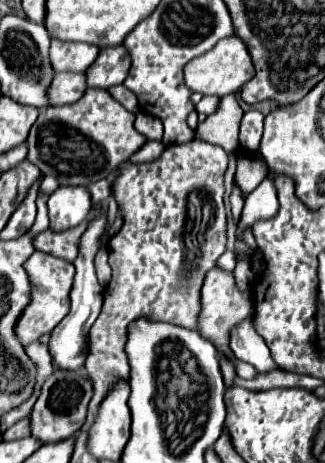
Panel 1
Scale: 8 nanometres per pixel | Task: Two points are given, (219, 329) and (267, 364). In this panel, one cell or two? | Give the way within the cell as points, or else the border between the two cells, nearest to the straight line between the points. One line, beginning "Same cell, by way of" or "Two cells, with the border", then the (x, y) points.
Two cells, with the border (242, 322), (230, 331), (229, 348), (233, 351), (233, 356), (236, 356), (238, 361), (253, 365), (257, 372)

